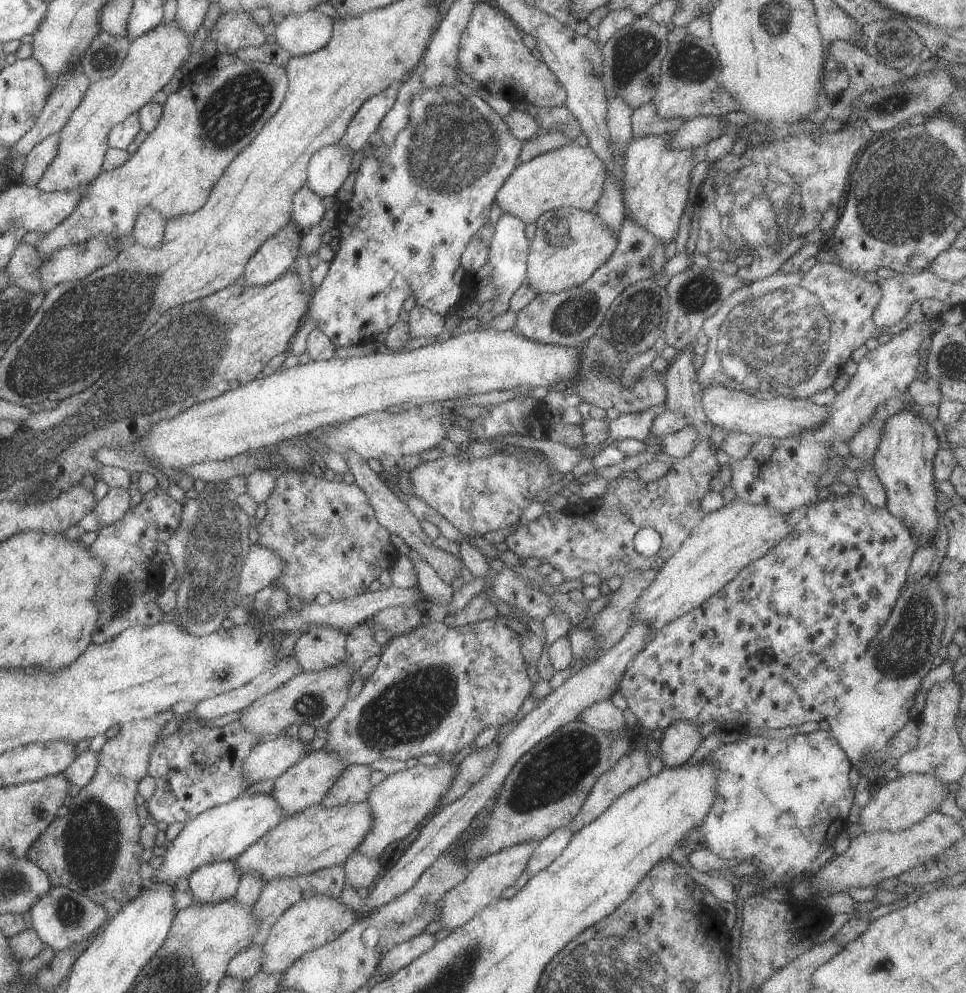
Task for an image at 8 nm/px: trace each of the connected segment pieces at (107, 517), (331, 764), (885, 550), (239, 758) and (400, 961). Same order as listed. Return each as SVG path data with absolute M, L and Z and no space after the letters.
M109 487L109 491L96 505L94 512L101 522L101 528L118 522L132 504L129 489L126 487Z
M323 748L319 751L310 751L300 762L281 774L270 792L284 811L283 818L299 813L306 807L320 804L346 767L347 764L338 753L331 753Z
M828 493L804 509L804 517L772 550L762 558L752 561L738 574L713 594L702 606L689 610L676 620L663 626L626 669L619 689L627 700L627 707L635 714L639 724L648 730L657 727L662 731L673 722L680 719L697 725L706 723L709 718L717 723L731 723L744 730L753 728L786 728L786 726L800 726L803 722L820 722L822 718L828 720L828 714L836 710L836 698L852 686L852 678L860 674L860 660L864 660L864 653L868 650L868 643L880 632L888 622L888 617L894 608L901 590L907 582L907 572L914 553L920 546L913 532L895 517L886 506L880 508L870 504L864 497L854 495L834 495Z
M240 721L231 722L224 727L211 729L204 727L187 735L161 736L150 755L150 766L148 767L148 775L154 778L157 786L154 796L145 804L151 814L151 820L163 827L173 822L186 824L200 813L241 796L242 792L248 790L252 785L248 779L245 779L245 760L252 749L260 743L254 733L248 733L243 729Z
M420 933L418 936L407 940L406 942L393 946L380 959L376 974L394 974L401 968L408 966L413 960L416 960L421 954L428 952L438 941L434 934Z

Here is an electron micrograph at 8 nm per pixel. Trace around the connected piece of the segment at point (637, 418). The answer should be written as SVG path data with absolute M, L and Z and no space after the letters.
M664 403L642 412L620 413L618 418L608 420L610 437L617 442L624 438L646 440L651 435L653 420L666 410L668 405Z

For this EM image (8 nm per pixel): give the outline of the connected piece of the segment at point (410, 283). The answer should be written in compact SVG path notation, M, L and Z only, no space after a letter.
M441 86L440 88L423 88L413 97L411 102L410 122L397 134L394 144L389 147L382 159L375 157L375 151L368 146L364 150L362 165L357 171L352 200L342 204L337 214L337 224L334 229L335 237L340 243L340 250L331 260L329 271L321 286L314 289L314 294L309 304L309 312L306 320L319 322L318 328L330 337L334 346L358 346L366 343L375 342L375 338L380 332L387 332L393 324L400 320L400 312L404 300L414 295L418 305L425 309L445 316L456 310L458 303L462 300L464 290L454 282L454 271L461 266L461 256L466 250L473 234L480 230L489 220L492 207L495 205L495 196L500 187L506 182L507 178L516 170L519 165L522 141L512 134L508 125L503 121L501 114L496 113L486 101L476 93L469 97L463 96L456 88Z

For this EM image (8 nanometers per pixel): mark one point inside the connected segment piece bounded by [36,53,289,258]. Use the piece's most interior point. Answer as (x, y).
(202, 128)

